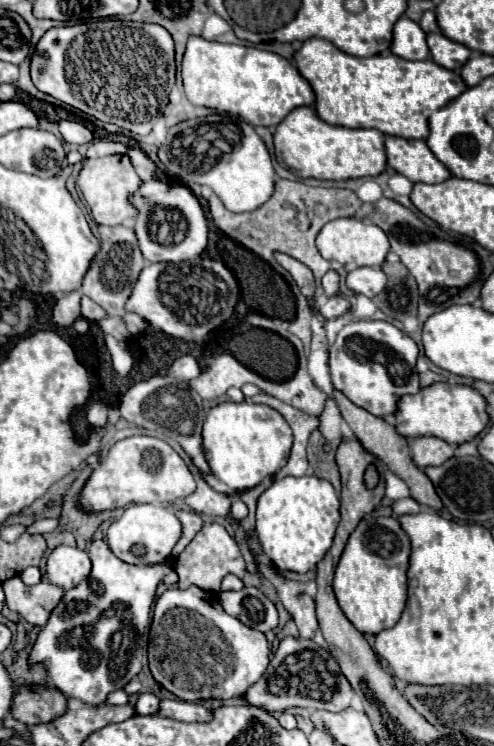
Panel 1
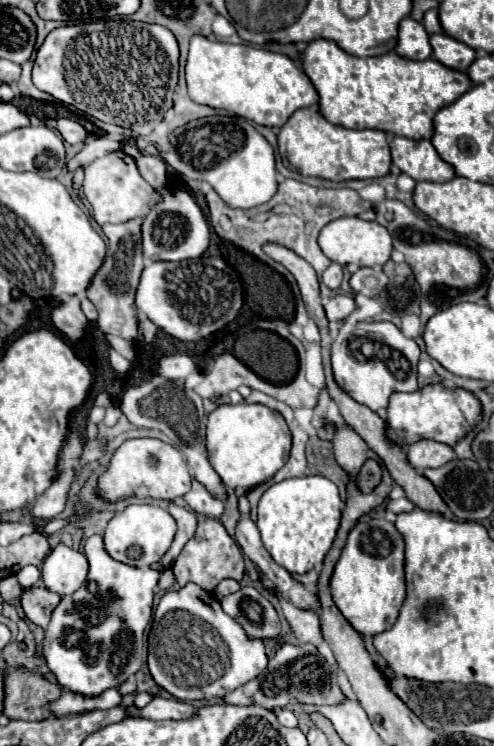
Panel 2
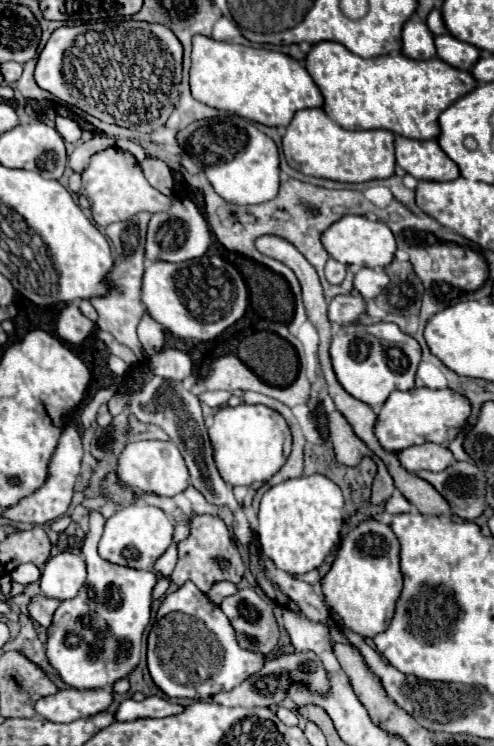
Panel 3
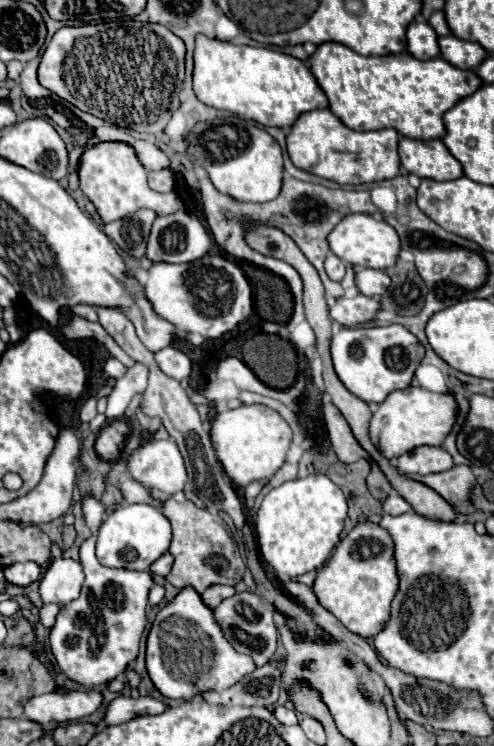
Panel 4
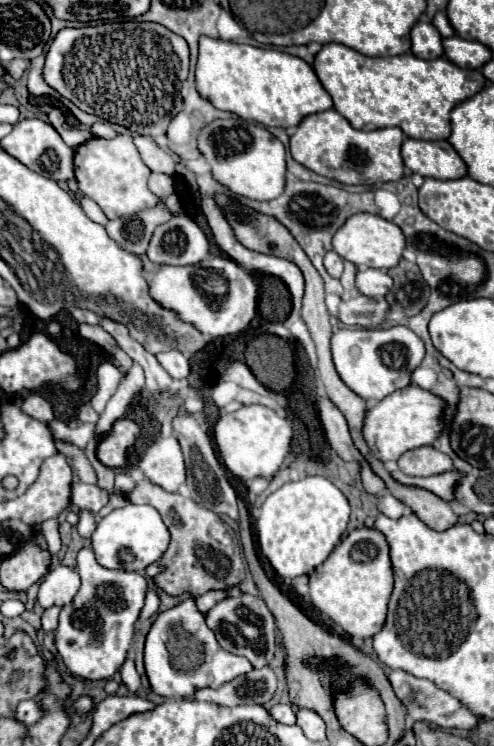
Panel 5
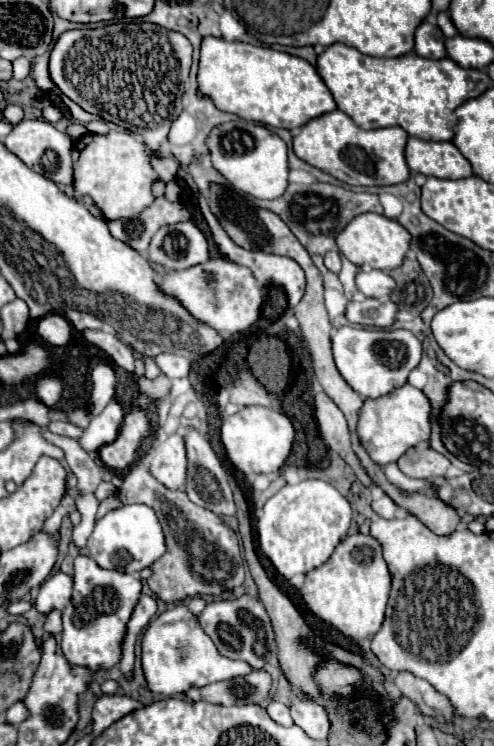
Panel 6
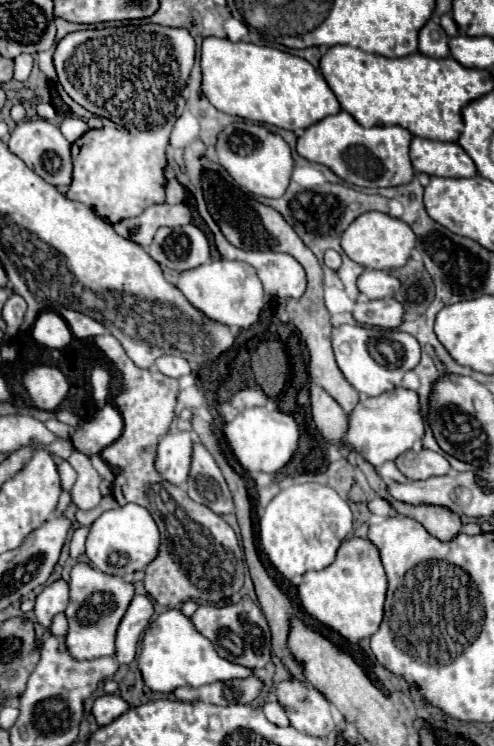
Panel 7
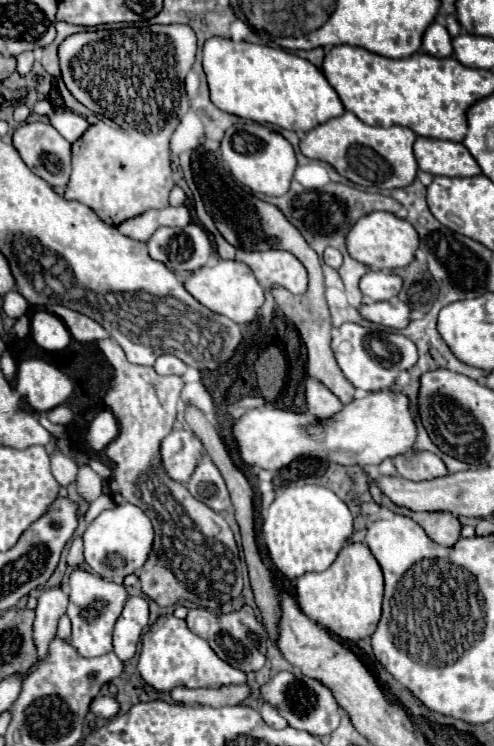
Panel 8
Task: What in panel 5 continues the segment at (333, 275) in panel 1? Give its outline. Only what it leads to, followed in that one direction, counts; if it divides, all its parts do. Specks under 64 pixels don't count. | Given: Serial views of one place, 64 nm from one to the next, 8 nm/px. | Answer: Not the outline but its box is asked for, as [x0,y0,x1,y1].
[324,250,344,278]

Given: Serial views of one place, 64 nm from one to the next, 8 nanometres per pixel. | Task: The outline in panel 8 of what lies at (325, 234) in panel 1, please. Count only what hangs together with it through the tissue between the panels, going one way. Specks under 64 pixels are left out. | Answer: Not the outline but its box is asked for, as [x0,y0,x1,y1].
[346,212,420,268]

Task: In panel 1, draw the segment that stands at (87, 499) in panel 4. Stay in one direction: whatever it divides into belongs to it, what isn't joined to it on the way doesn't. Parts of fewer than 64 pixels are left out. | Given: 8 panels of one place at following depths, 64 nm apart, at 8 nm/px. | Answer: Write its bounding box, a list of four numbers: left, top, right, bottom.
[30,540,166,706]

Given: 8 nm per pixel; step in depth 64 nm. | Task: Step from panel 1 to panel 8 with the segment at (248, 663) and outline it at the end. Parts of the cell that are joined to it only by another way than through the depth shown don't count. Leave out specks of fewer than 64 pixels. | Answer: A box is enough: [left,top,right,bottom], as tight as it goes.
[138,614,246,692]

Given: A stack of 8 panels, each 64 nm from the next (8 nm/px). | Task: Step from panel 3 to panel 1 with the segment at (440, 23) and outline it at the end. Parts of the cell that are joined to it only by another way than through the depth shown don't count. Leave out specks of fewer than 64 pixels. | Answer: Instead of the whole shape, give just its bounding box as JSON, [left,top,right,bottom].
[420,10,438,32]

